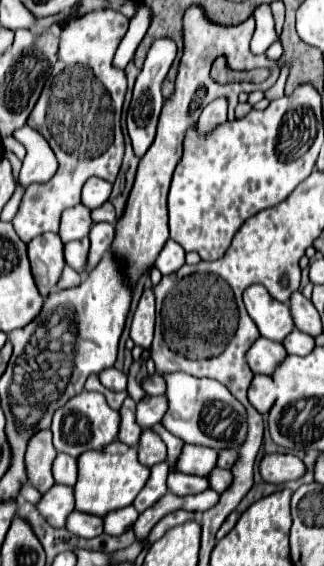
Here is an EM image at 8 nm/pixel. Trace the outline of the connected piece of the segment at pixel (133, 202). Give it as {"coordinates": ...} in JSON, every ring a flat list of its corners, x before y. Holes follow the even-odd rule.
{"coordinates":[[246,19,242,25,236,27,224,27,210,21,184,21,184,55,178,67,176,77,176,91,174,95,164,103,160,121,158,121,158,133,154,139,154,145,146,151,146,155,140,159,136,181,132,187,132,193,128,197,126,211,122,219,116,225,116,239,112,243,112,253,126,261,126,271,132,283,138,281,138,277,154,265,158,253,162,251,164,243,168,241,168,211,166,211,166,195,170,187,170,179,174,173,174,167,178,165,182,157,182,141,186,131,198,121,202,109,214,101,216,97,226,97,228,101,228,119,234,119,234,107,238,105,238,95,244,91,266,91,272,87,278,79,278,65,268,67,268,59,264,55,252,55,250,53,250,39,254,33,254,19],[216,57,226,57,228,67,236,71,250,71,254,67,266,67,270,69,270,77,260,83,228,83,220,85,210,79,210,67],[200,91,200,101,196,101,196,95]]}

